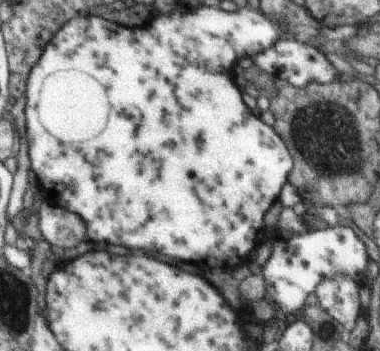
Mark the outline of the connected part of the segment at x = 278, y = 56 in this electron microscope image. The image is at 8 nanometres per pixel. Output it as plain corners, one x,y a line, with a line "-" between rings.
294,37
291,39
279,39
275,44
256,54
253,61
261,70
265,70
267,74
274,76
277,81
287,81
291,86
306,87
310,82
316,82
320,85
326,85
333,81
341,81
339,70
325,57
326,54
301,41
297,41

